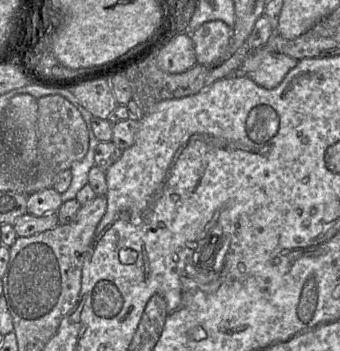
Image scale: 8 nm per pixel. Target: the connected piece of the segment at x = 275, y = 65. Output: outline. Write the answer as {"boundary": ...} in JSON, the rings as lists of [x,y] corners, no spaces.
{"boundary":[[[261,47],[251,50],[240,66],[240,73],[247,75],[259,86],[272,89],[297,63],[296,58],[283,53],[267,51]]]}

